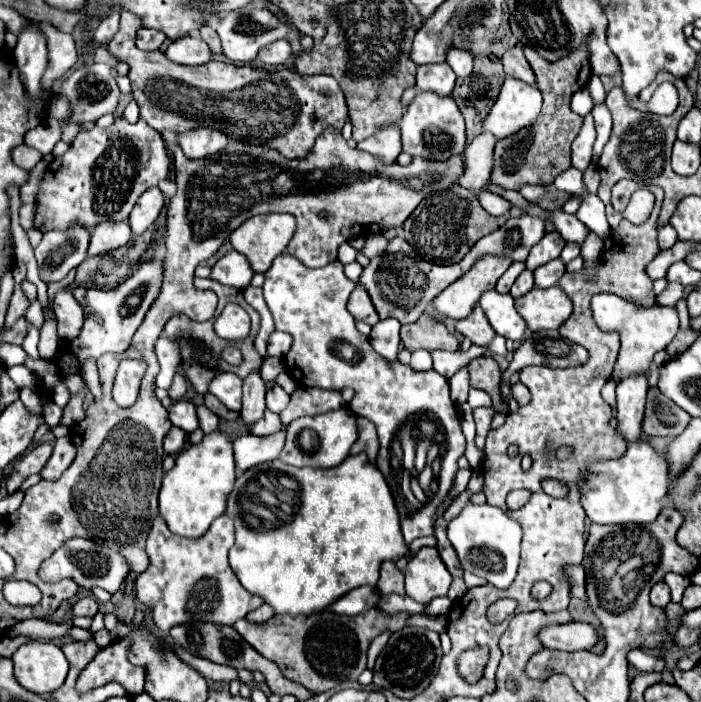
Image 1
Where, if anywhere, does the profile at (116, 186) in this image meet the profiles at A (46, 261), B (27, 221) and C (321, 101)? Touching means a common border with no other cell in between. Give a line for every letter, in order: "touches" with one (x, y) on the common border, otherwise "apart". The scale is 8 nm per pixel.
A: touches (69, 229)
B: touches (34, 216)
C: touches (150, 125)

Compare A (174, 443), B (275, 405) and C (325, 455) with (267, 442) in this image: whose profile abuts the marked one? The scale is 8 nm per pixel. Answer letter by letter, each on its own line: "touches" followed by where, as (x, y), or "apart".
A: apart
B: apart
C: touches (283, 444)

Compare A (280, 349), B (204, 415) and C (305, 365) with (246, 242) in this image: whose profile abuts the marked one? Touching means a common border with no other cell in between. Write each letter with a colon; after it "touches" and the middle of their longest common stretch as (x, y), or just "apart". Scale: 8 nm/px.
A: apart
B: apart
C: touches (273, 260)

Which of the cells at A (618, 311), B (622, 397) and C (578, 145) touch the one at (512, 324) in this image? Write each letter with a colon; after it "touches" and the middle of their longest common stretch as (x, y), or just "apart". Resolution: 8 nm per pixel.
A: apart
B: apart
C: apart

